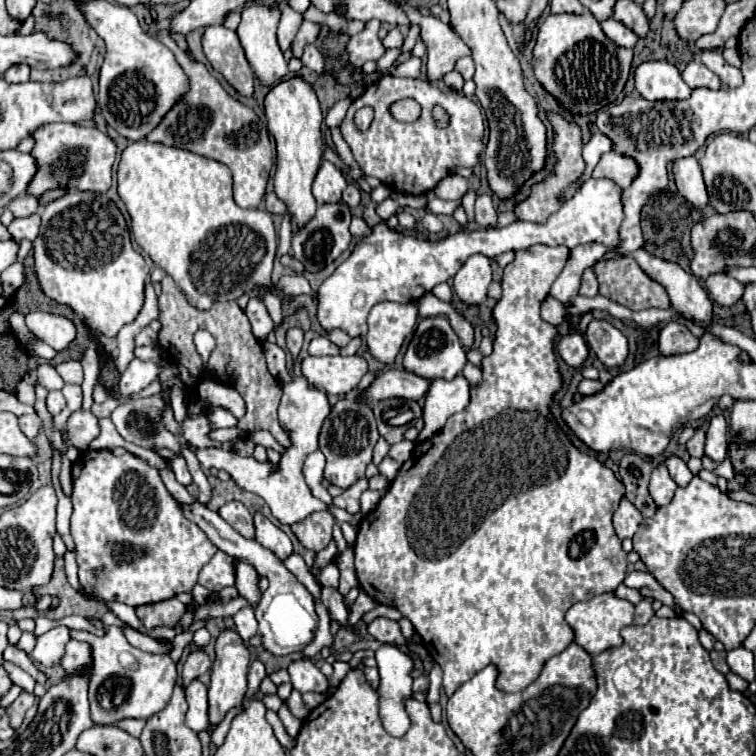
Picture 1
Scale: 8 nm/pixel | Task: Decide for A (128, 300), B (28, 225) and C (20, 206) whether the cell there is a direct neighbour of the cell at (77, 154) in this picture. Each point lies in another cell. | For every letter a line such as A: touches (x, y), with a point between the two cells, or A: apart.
A: touches (89, 190)
B: apart
C: touches (32, 194)

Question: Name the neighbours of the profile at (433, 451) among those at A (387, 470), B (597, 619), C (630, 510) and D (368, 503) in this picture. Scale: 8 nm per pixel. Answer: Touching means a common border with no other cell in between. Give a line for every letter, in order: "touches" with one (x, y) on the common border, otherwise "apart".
A: touches (396, 474)
B: touches (579, 602)
C: touches (612, 523)
D: touches (378, 503)

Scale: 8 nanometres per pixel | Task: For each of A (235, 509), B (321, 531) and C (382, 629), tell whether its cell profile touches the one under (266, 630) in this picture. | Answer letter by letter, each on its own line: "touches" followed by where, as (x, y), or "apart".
A: touches (233, 528)
B: apart
C: apart

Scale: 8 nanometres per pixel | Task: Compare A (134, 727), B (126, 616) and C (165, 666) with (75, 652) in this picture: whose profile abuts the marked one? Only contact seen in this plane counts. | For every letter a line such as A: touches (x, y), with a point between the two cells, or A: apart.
A: apart
B: apart
C: touches (91, 650)

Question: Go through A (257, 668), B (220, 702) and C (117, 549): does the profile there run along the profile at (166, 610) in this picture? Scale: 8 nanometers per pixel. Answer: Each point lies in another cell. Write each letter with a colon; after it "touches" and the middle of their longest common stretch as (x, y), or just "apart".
A: apart
B: apart
C: touches (156, 602)

